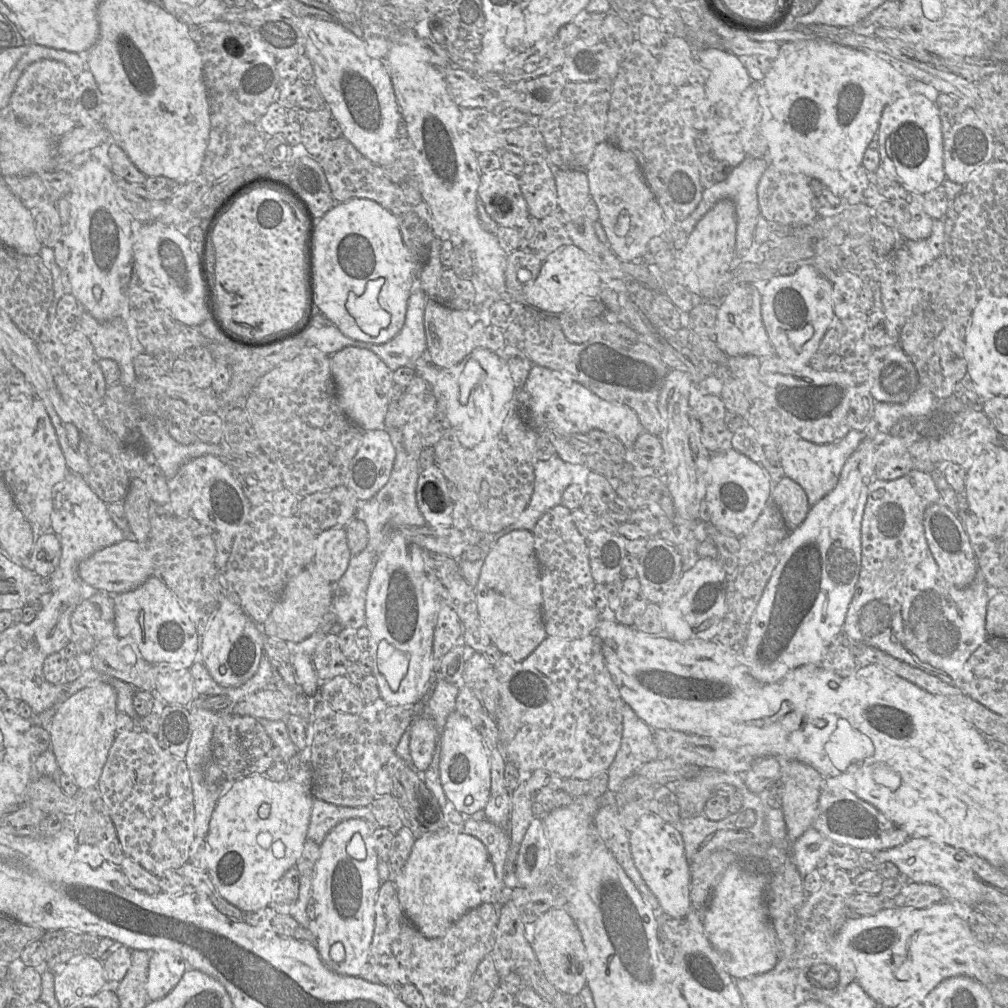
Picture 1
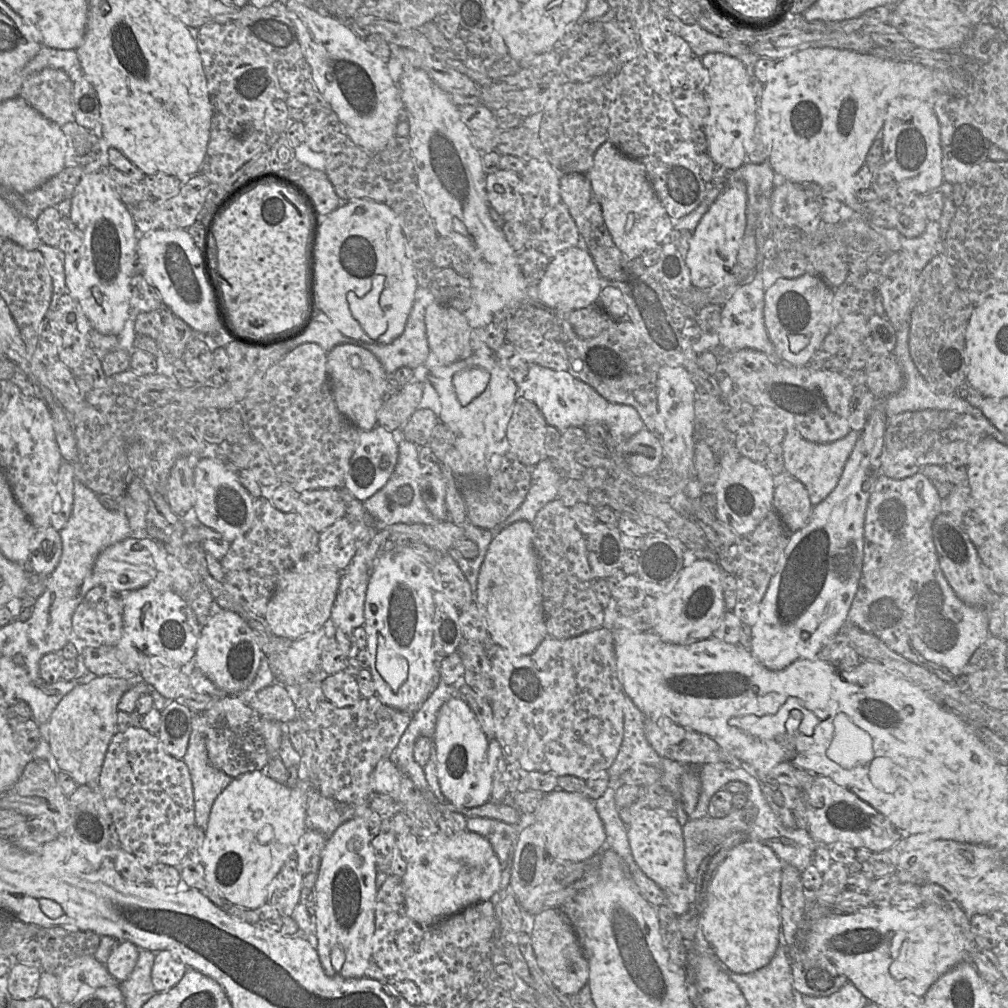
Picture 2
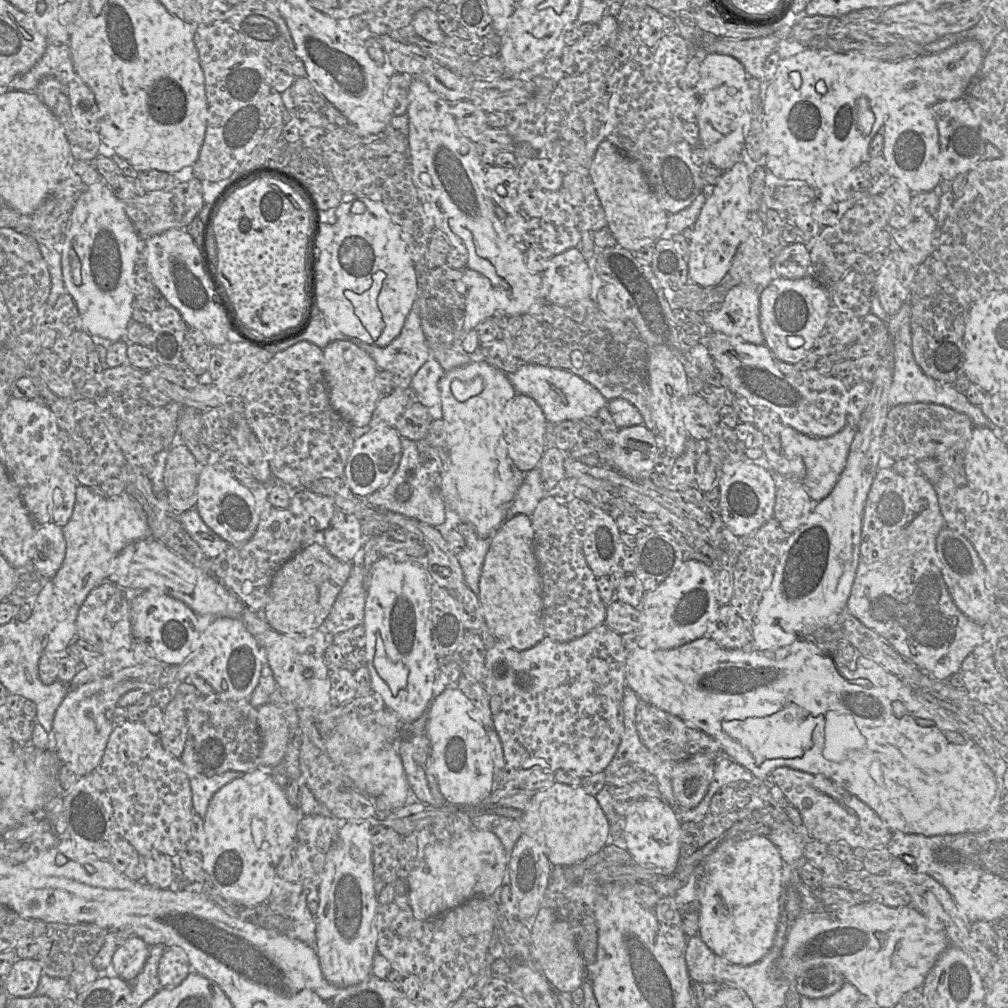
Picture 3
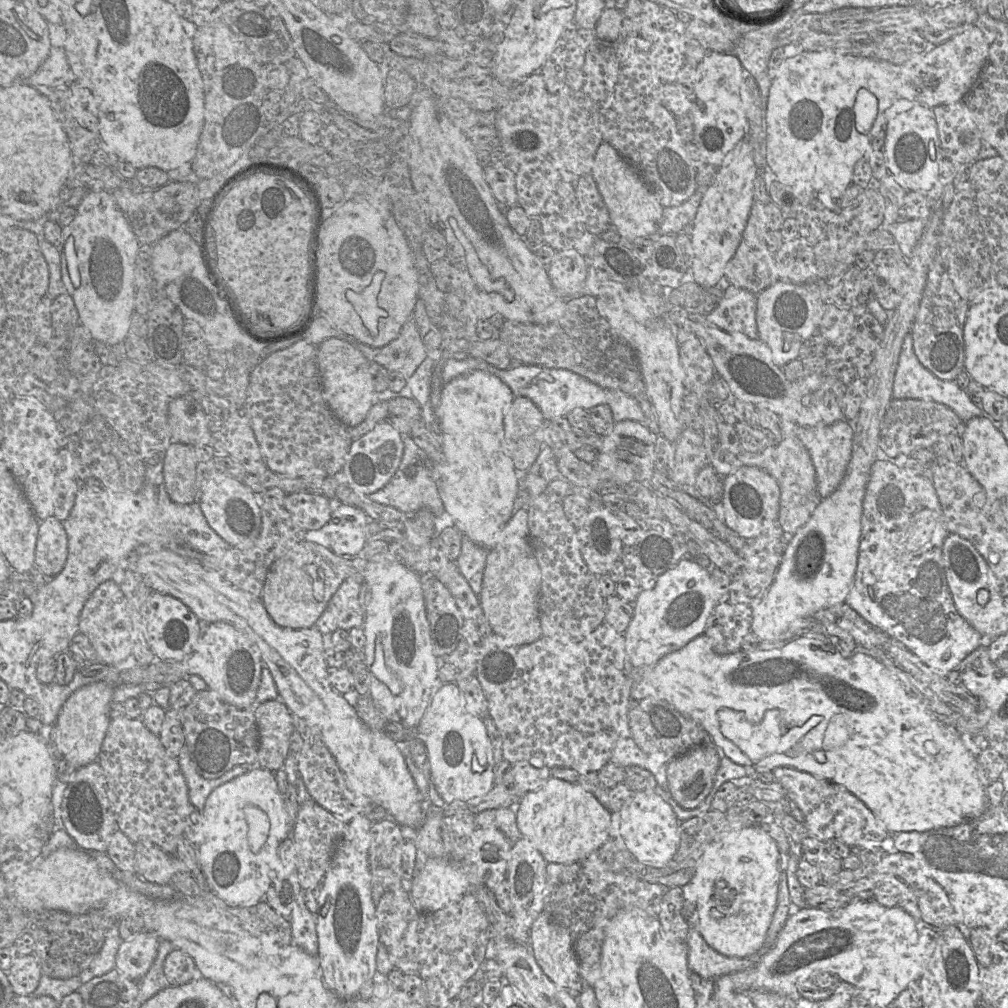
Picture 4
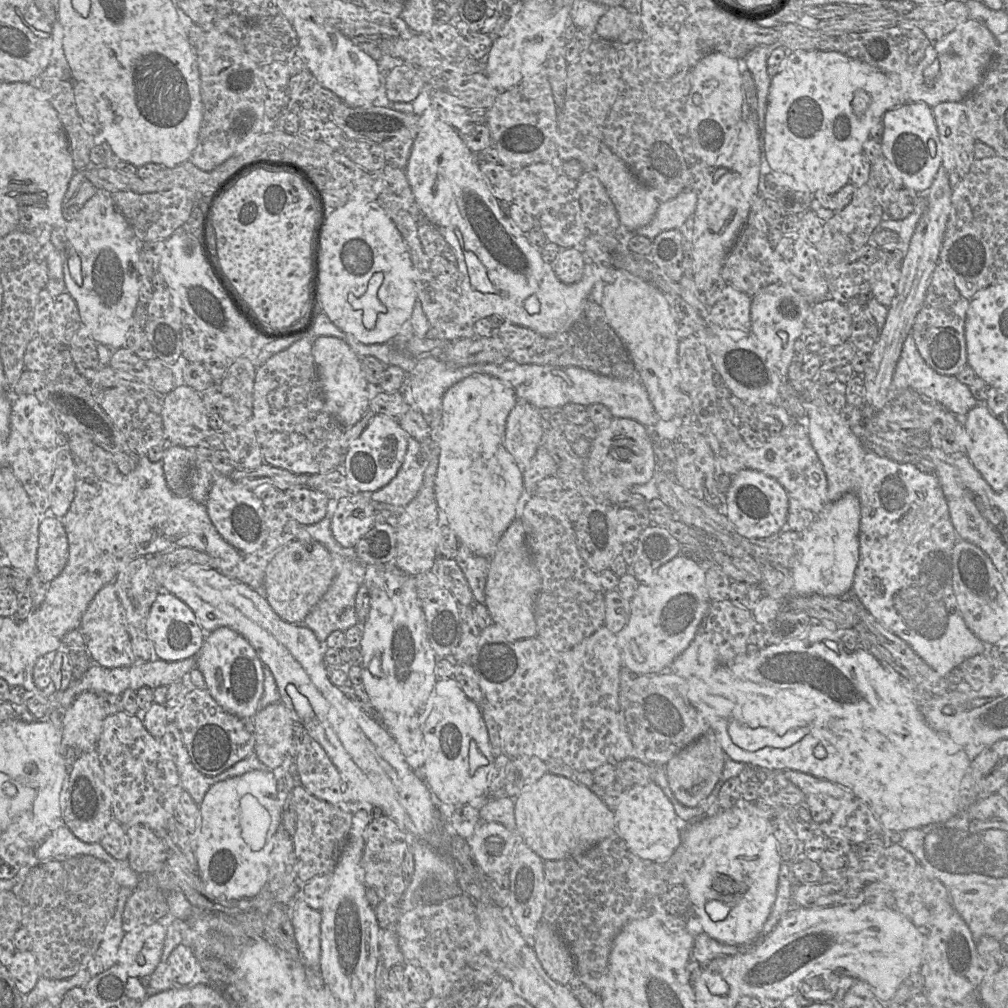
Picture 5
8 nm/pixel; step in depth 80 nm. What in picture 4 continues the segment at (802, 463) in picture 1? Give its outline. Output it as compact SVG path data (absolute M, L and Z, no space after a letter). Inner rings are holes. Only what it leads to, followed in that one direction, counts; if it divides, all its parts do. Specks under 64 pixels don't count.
M781 419L783 437L797 438L807 449L816 471L817 492L822 499L830 496L841 484L848 469L853 447L854 425L841 420L830 425L795 429L795 424Z

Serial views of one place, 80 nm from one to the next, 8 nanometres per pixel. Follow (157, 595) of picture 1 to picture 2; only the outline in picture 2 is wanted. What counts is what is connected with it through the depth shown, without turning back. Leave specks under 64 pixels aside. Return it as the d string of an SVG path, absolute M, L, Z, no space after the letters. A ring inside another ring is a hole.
M148 586L122 594L123 637L128 637L141 654L180 666L190 666L203 626L200 626L187 602L172 589Z

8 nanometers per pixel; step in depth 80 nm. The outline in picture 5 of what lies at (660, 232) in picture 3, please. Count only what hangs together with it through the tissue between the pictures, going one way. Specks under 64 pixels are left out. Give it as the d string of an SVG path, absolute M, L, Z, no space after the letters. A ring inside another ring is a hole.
M602 142L595 172L612 200L622 227L634 232L647 225L655 216L660 202L653 193L632 173L627 164Z

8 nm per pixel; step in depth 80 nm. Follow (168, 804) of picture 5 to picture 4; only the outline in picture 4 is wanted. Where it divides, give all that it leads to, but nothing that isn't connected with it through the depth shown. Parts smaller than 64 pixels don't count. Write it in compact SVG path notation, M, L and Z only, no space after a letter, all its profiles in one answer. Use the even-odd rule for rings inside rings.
M127 715L111 718L97 761L109 784L119 830L133 843L148 840L174 855L184 836L190 802L178 761L168 754L159 735L153 734L141 719Z

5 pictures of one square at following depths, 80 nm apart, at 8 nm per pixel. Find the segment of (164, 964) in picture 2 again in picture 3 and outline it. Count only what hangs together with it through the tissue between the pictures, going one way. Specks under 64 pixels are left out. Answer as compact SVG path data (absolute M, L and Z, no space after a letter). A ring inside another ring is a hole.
M177 946L165 949L158 967L158 976L162 988L180 985L191 972L193 970L183 949Z

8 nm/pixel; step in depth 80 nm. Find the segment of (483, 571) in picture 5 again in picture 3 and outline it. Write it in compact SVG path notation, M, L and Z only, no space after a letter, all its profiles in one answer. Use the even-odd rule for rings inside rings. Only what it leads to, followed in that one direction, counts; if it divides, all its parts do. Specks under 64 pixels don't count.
M461 521L457 530L464 537L465 547L457 555L467 586L479 597L479 582L490 538L481 537L468 522Z

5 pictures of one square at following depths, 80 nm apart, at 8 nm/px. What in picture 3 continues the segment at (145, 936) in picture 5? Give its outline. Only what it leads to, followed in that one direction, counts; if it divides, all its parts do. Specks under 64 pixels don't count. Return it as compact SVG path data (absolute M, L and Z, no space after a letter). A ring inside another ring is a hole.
M133 935L117 947L111 969L102 971L100 976L116 974L127 982L132 981L143 969L149 950L150 946L142 938Z

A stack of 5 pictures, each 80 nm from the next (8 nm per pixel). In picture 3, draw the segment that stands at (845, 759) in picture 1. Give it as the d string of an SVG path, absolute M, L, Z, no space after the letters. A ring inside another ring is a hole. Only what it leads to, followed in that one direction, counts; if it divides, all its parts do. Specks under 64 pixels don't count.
M829 712L826 715L825 747L823 756L831 761L841 761L852 750L865 746L866 739L848 714Z

